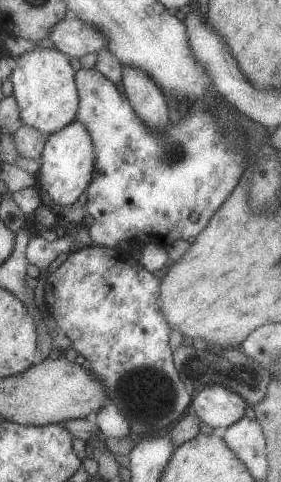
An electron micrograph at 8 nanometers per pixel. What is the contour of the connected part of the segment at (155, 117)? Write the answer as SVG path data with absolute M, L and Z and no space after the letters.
M122 65L121 83L126 98L137 117L156 132L164 132L167 119L167 101L161 90L142 71Z

